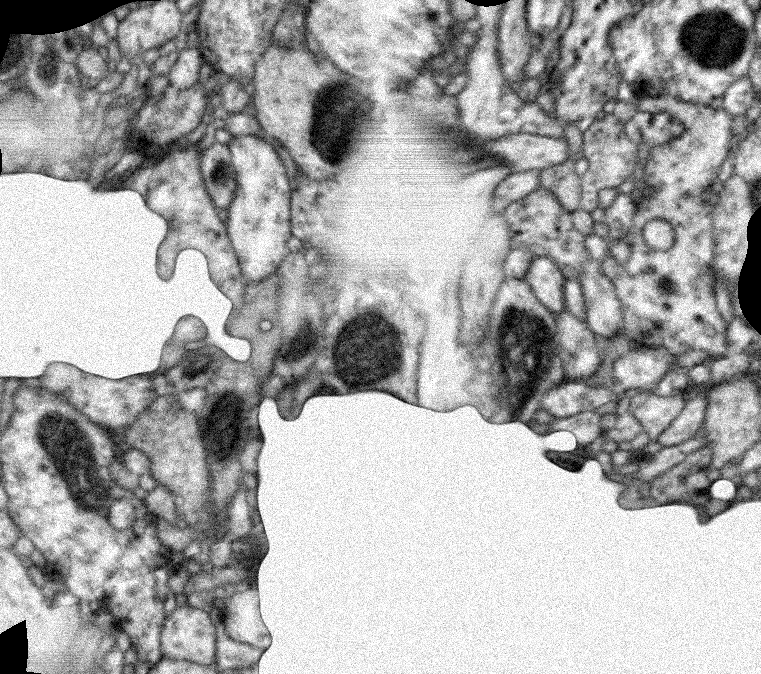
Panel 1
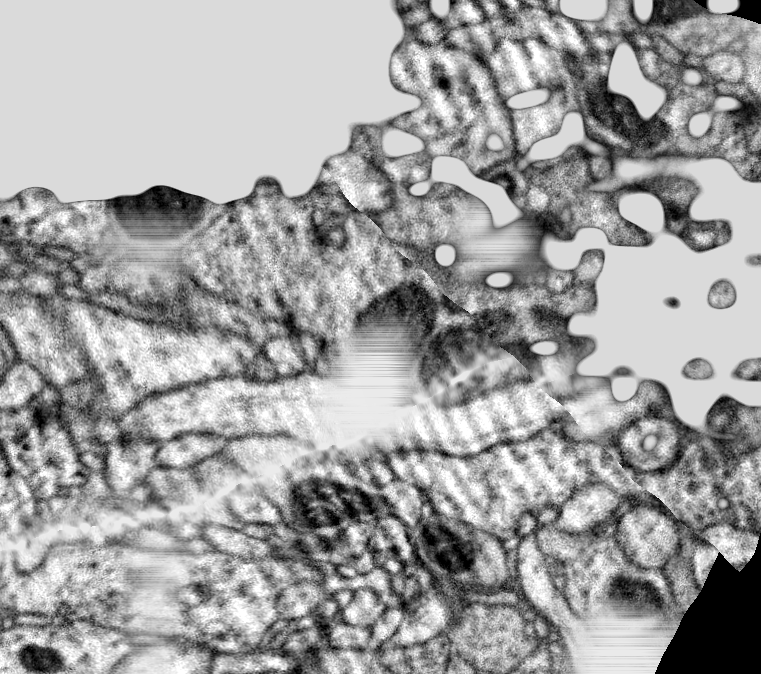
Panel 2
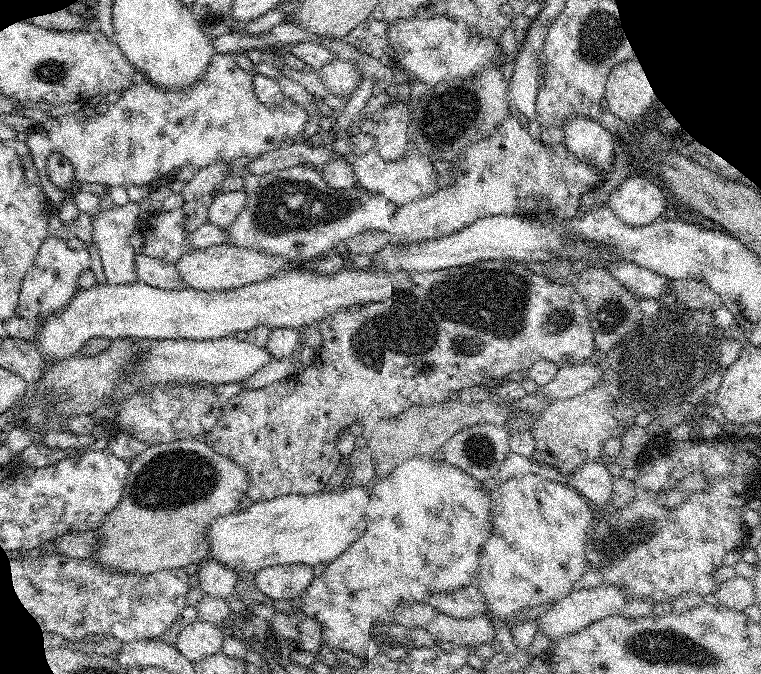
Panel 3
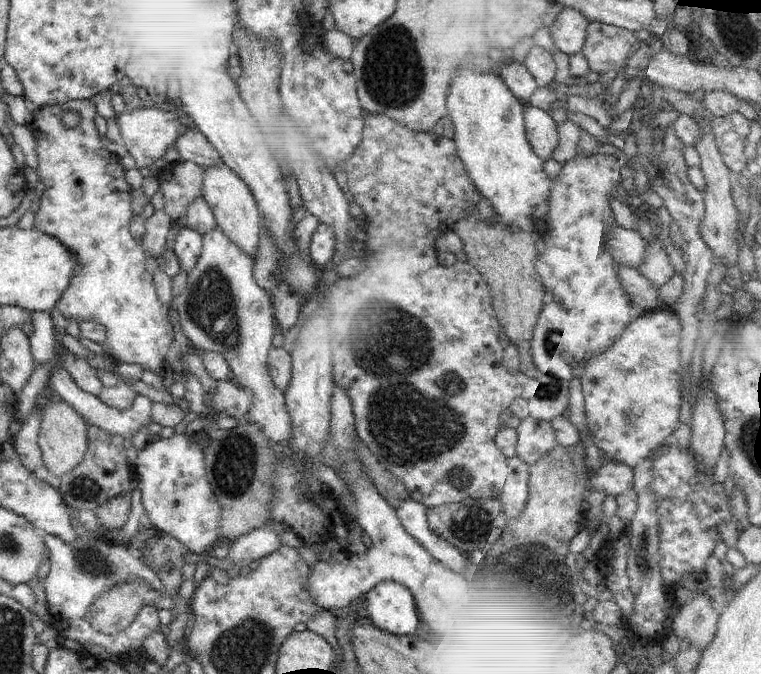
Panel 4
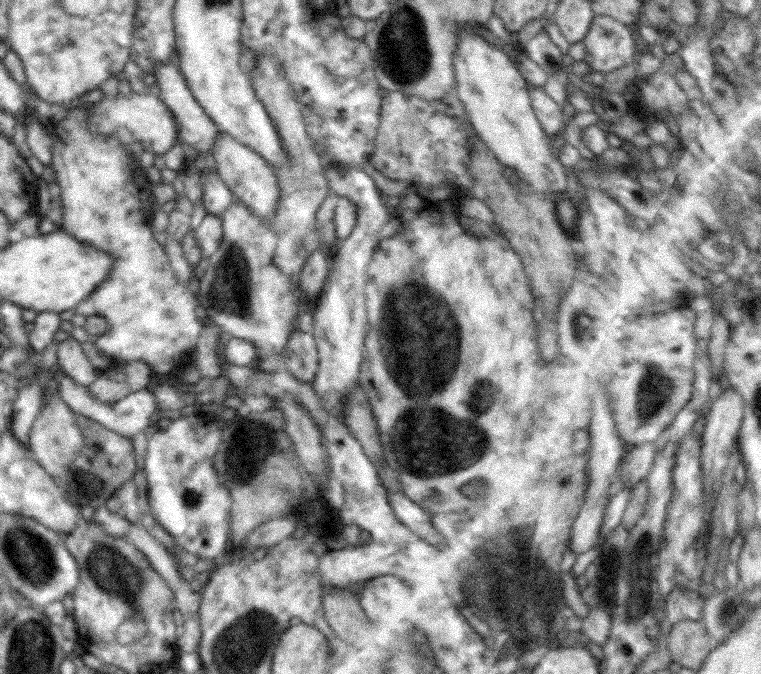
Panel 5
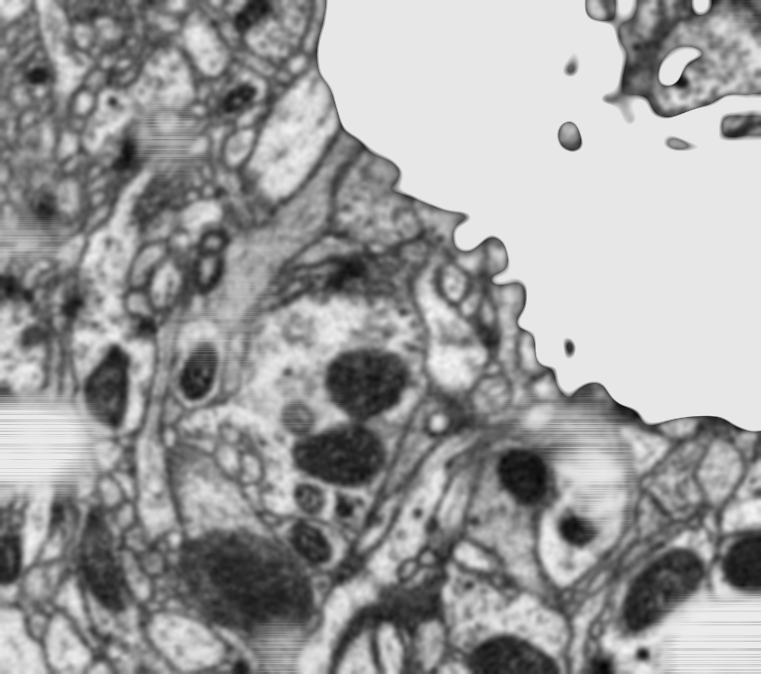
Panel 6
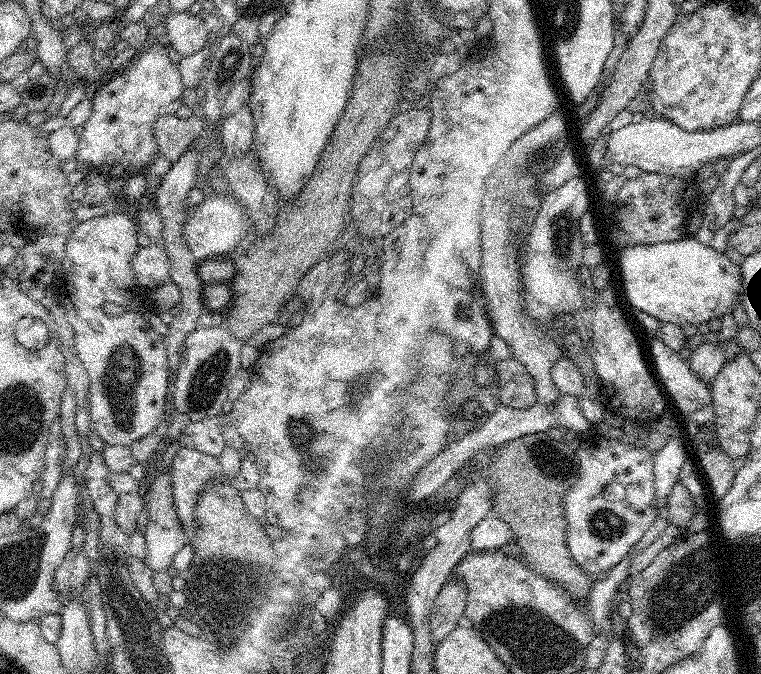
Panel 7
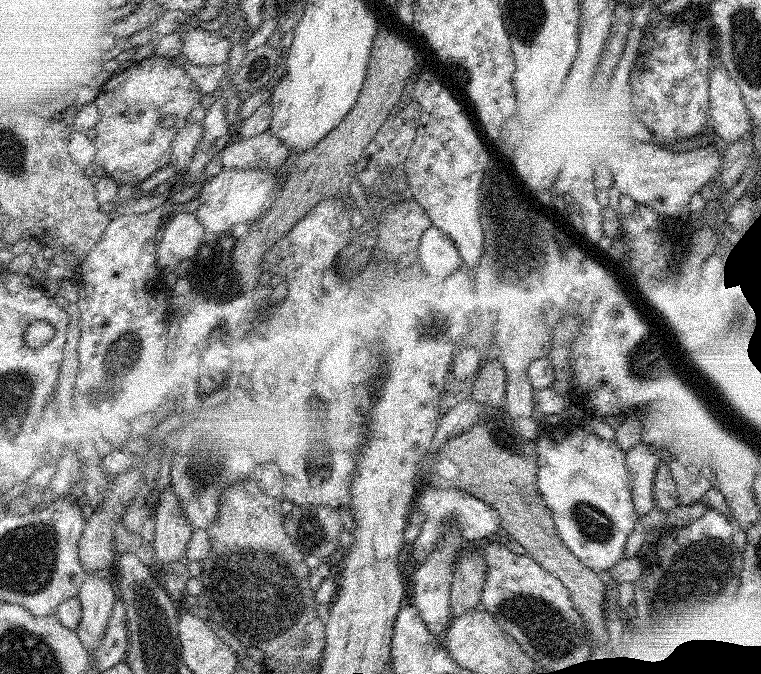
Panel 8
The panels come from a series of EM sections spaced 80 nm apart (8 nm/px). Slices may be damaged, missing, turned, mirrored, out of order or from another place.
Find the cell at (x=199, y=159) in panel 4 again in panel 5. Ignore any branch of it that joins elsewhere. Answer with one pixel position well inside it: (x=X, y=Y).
(x=194, y=128)

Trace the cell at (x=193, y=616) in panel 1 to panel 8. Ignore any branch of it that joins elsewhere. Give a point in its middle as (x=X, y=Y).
(x=212, y=659)

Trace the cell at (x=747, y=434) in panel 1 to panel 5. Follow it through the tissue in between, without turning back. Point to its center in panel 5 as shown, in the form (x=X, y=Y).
(x=55, y=439)

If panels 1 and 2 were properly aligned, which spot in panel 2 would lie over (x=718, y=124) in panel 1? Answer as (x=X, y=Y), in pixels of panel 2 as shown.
(x=4, y=600)

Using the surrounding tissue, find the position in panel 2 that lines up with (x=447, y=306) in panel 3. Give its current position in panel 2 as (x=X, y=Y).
(x=441, y=351)

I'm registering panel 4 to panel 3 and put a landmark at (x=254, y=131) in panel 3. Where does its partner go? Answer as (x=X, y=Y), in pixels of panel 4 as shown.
(x=132, y=309)

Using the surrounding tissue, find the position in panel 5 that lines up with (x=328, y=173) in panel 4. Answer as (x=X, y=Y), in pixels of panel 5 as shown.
(x=347, y=150)

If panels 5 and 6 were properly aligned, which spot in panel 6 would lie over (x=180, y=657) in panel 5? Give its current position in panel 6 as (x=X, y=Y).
(x=593, y=673)

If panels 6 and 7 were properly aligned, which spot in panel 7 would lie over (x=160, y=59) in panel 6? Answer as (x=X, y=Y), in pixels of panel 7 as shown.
(x=149, y=56)

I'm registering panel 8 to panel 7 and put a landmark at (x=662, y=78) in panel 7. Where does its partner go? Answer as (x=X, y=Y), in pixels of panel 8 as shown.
(x=629, y=86)

